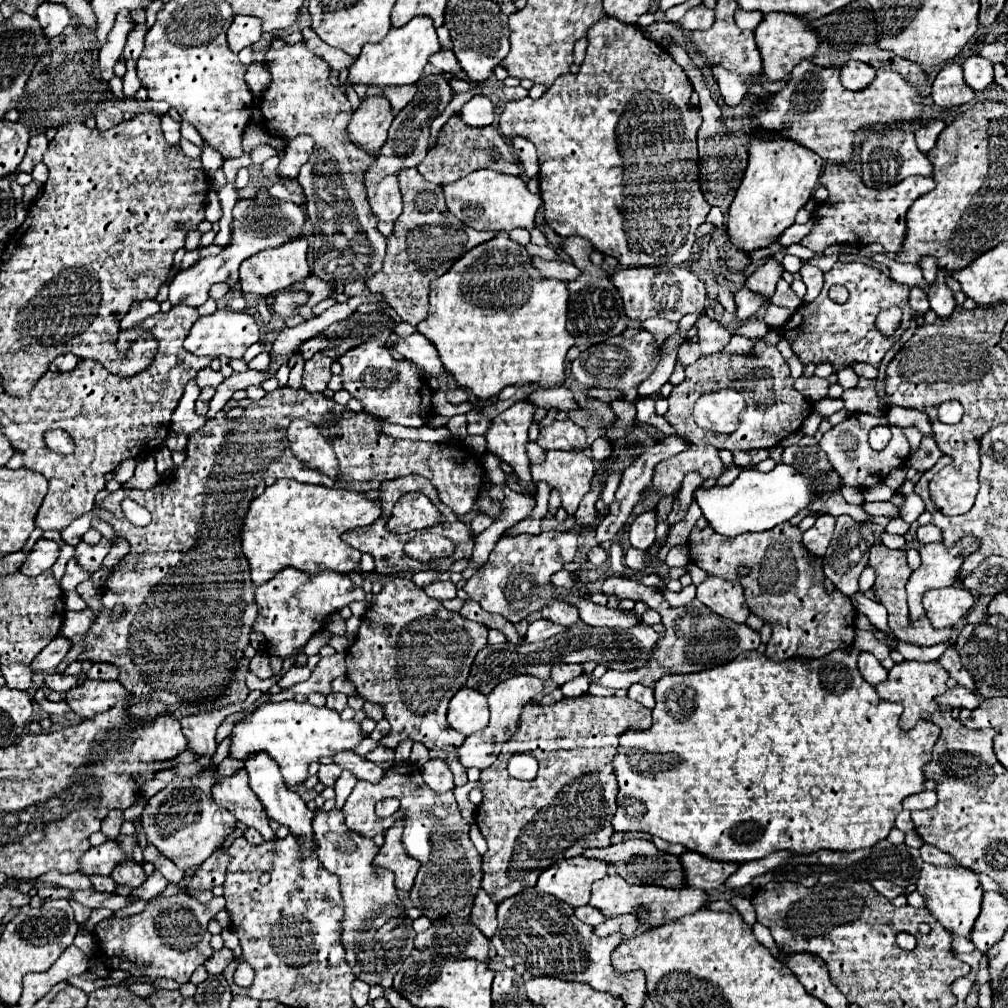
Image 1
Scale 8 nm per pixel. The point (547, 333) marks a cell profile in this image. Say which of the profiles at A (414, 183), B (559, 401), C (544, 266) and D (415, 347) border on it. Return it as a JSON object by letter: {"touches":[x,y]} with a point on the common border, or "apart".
{"A":{"touches":[448,270]},"B":{"touches":[552,388]},"C":{"touches":[541,274]},"D":{"touches":[435,348]}}

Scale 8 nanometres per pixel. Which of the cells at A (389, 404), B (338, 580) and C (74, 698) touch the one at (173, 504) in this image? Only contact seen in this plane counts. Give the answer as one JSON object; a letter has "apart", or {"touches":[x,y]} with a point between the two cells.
{"A":{"touches":[372,416]},"B":{"touches":[256,608]},"C":{"touches":[122,685]}}

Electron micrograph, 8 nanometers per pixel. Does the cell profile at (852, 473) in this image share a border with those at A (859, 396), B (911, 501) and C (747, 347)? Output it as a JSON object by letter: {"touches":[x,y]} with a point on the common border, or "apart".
{"A":{"touches":[867,412]},"B":"apart","C":"apart"}

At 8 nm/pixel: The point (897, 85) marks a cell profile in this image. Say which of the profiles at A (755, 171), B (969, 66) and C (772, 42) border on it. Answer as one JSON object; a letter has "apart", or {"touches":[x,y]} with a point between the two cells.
{"A":{"touches":[795,142]},"B":"apart","C":{"touches":[795,65]}}

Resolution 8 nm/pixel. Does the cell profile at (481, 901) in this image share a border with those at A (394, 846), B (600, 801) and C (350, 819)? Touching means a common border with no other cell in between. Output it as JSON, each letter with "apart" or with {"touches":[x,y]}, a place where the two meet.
{"A":"apart","B":{"touches":[489,896]},"C":{"touches":[472,903]}}

